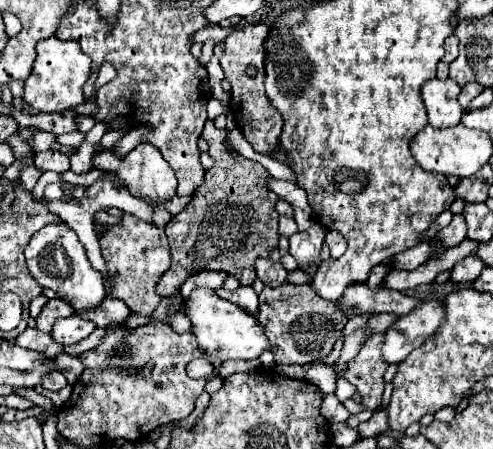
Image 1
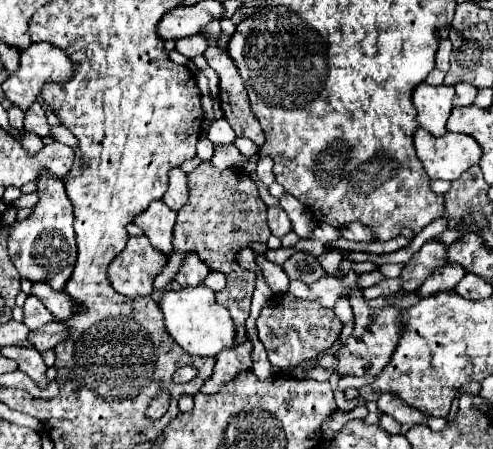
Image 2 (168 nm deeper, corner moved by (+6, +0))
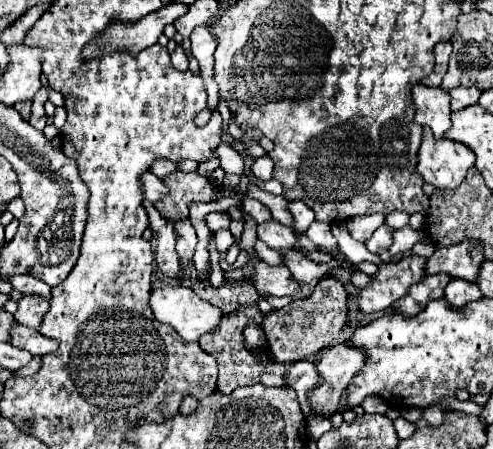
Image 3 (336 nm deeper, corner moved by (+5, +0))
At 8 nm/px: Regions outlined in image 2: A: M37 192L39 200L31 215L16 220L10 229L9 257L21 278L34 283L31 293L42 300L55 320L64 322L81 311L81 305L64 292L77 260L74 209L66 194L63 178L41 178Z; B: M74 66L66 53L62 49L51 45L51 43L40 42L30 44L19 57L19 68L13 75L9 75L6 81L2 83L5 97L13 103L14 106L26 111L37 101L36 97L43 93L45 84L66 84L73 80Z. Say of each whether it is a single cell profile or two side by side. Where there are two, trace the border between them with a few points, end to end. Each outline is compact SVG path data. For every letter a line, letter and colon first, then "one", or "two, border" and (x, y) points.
A: two, border (34, 283), (44, 281), (52, 288), (63, 292)
B: one

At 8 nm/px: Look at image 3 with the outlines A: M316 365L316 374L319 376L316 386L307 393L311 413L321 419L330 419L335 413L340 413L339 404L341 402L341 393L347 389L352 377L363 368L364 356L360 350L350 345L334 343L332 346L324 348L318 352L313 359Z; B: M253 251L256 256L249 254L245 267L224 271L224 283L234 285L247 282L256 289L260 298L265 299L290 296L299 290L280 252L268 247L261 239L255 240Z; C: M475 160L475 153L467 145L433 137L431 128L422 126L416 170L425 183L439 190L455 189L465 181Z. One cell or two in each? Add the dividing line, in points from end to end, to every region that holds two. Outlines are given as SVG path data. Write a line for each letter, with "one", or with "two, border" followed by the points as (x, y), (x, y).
A: one
B: two, border (256, 256), (269, 264), (284, 264)
C: one

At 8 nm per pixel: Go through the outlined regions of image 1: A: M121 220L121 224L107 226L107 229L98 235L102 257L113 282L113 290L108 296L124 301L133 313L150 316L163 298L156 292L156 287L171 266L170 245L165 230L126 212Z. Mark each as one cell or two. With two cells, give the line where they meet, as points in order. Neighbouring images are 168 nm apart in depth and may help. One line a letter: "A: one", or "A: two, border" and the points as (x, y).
A: one

